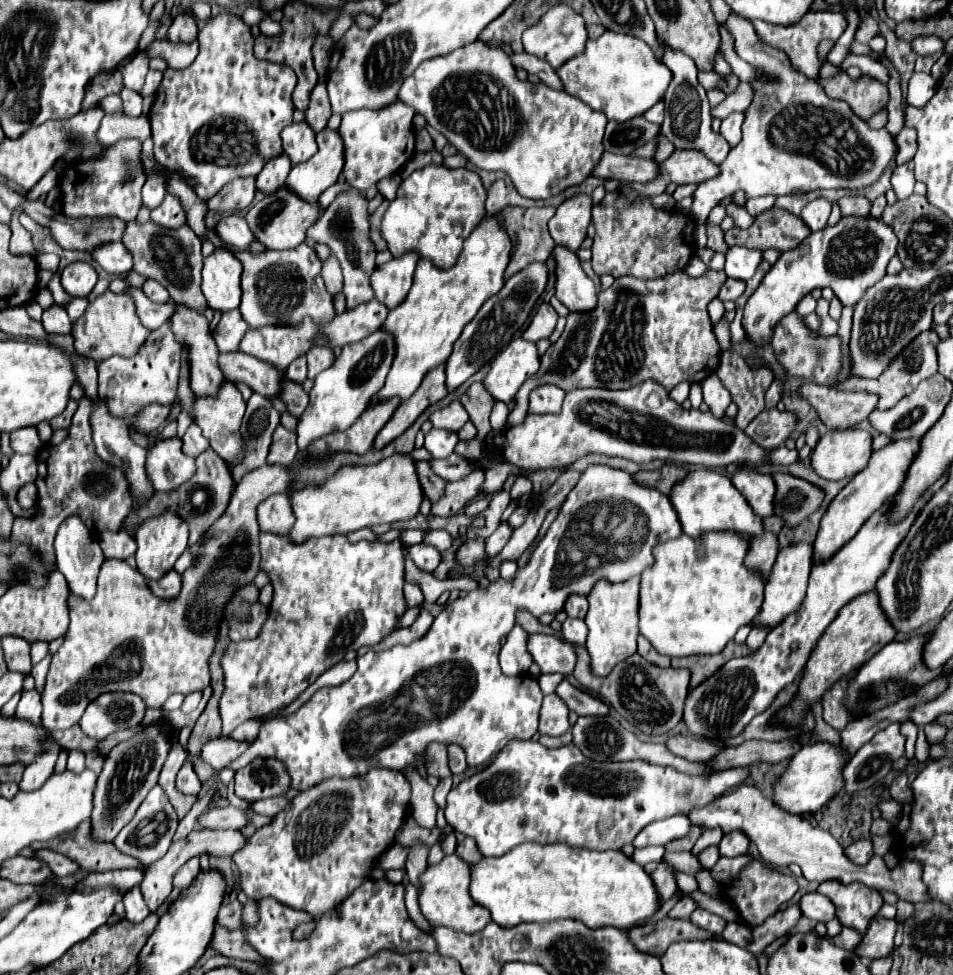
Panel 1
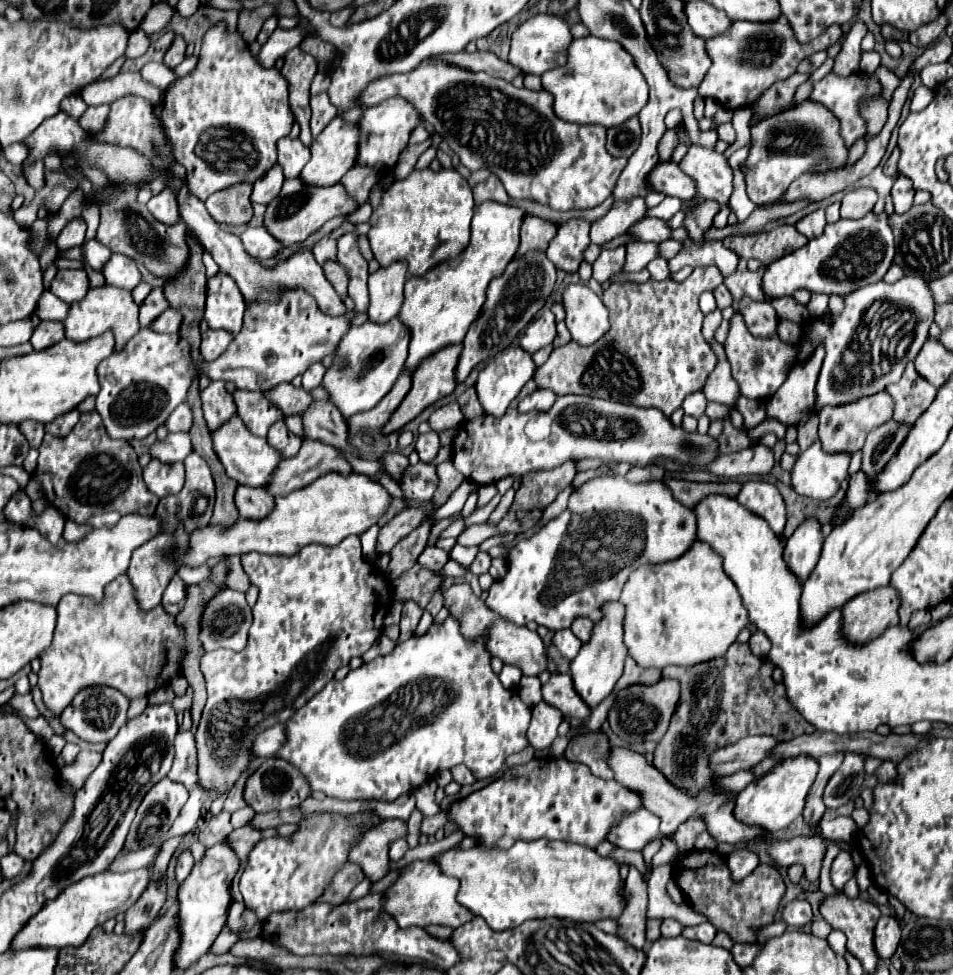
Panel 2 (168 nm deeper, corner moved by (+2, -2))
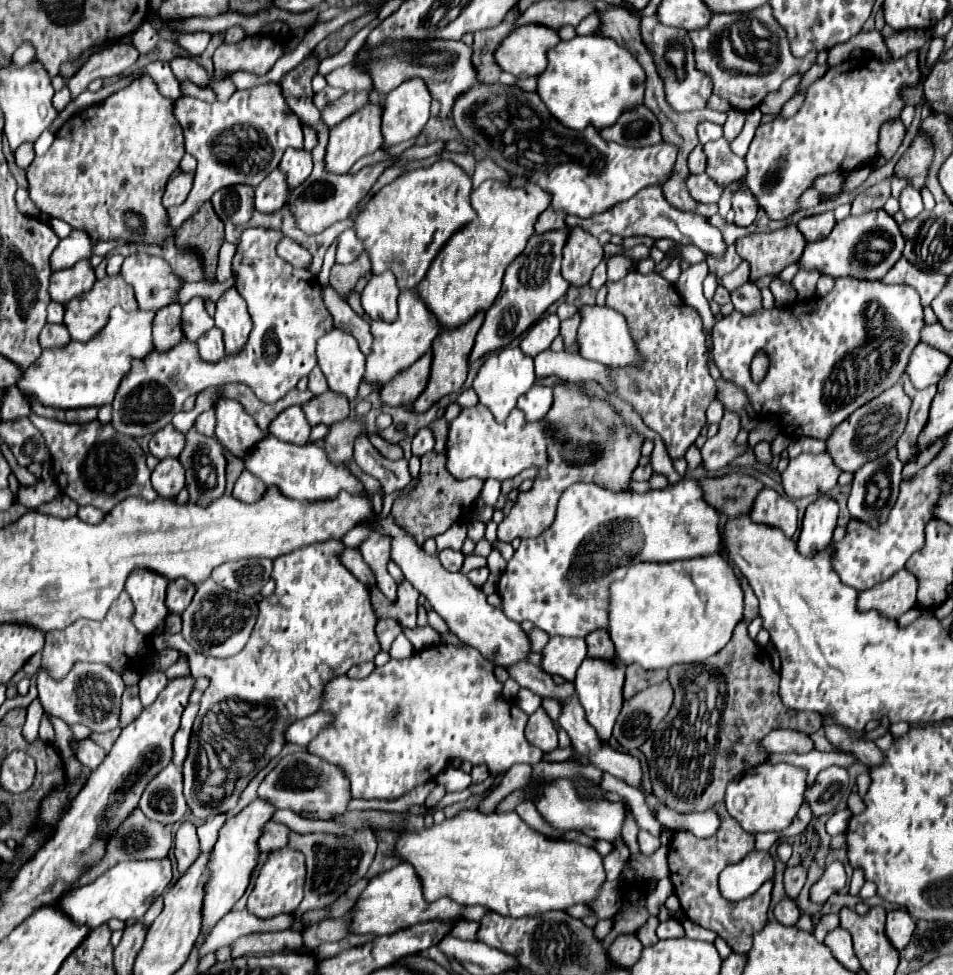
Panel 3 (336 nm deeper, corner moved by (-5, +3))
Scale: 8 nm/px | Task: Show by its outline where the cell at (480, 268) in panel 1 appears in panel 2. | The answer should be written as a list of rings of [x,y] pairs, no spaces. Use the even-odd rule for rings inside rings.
[[[485,201],[475,207],[471,221],[471,241],[467,249],[449,261],[435,265],[423,277],[411,277],[405,283],[405,299],[399,319],[411,331],[411,345],[405,369],[417,369],[417,365],[435,351],[461,343],[469,331],[469,325],[479,317],[485,303],[485,291],[493,277],[499,277],[507,263],[515,257],[519,247],[519,227],[525,211],[513,205],[497,201]]]

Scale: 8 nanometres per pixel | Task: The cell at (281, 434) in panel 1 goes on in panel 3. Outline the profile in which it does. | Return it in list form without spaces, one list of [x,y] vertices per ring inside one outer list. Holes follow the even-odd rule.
[[[290,406],[282,414],[278,414],[270,428],[268,428],[278,440],[292,442],[292,444],[308,444],[310,424],[304,418],[300,406]]]

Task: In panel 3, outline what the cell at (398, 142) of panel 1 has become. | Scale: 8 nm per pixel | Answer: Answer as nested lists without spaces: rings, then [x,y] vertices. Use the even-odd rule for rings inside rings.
[[[406,80],[394,88],[382,108],[384,146],[396,146],[422,132],[430,118],[430,92],[424,80]]]

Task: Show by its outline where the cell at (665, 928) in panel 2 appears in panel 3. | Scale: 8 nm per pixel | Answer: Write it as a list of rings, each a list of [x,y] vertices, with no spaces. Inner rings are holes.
[[[670,918],[666,922],[660,922],[658,926],[658,938],[682,938],[684,932],[682,932],[682,922],[678,922],[676,918]]]

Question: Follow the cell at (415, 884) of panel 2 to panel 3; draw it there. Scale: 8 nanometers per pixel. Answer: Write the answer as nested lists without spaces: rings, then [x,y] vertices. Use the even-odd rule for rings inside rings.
[[[406,862],[388,872],[374,876],[366,886],[366,890],[358,896],[354,908],[356,908],[356,916],[350,930],[356,934],[378,934],[378,936],[394,934],[396,930],[410,928],[426,920],[454,920],[454,916],[458,916],[458,920],[478,922],[488,912],[486,908],[478,908],[478,906],[466,908],[462,904],[454,904],[452,900],[446,900],[446,896],[436,902],[426,902],[426,898],[422,896],[422,882],[418,880],[418,876],[414,876],[414,868],[410,868],[410,864]]]

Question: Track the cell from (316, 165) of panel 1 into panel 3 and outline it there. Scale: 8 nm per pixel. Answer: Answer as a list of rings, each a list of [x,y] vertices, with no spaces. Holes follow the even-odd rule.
[[[366,104],[358,112],[354,112],[350,118],[342,120],[330,130],[330,140],[326,146],[326,156],[324,156],[324,166],[328,172],[334,174],[346,174],[354,162],[358,162],[362,156],[372,154],[382,146],[382,132],[380,132],[380,116],[382,108],[374,104]]]

